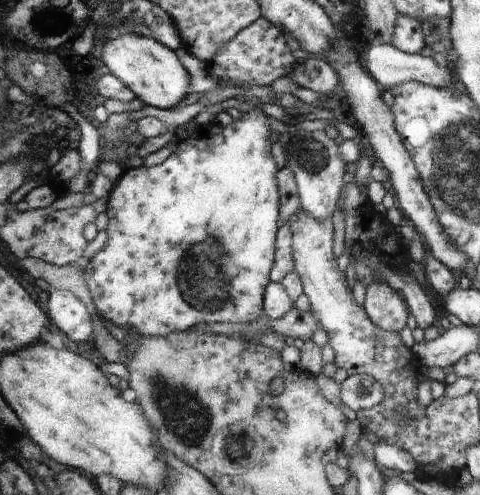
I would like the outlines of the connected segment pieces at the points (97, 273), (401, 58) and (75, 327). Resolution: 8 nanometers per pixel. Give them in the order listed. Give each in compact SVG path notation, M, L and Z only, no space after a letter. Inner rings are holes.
M259 108L244 112L240 119L234 120L229 126L224 126L216 121L211 122L209 125L194 130L192 136L188 136L188 138L179 142L177 150L162 164L151 168L150 166L142 166L125 171L114 189L112 198L109 199L107 213L109 214L111 223L109 224L110 240L108 240L108 246L94 260L91 260L91 263L85 270L89 288L103 318L110 320L112 324L116 324L118 327L131 330L133 334L142 334L142 336L169 336L172 332L176 332L176 330L190 330L190 328L206 326L209 323L256 322L256 320L260 320L260 318L265 316L263 298L266 295L266 289L270 283L271 269L275 265L276 240L278 239L280 228L278 226L280 194L278 194L278 184L276 184L278 168L276 168L276 164L274 164L274 160L270 156L270 142L268 142L270 125L268 117ZM206 212L208 212L208 220L210 220L208 222L208 232L210 232L212 238L218 238L222 242L224 250L222 250L222 246L218 242L208 240L210 236L206 232Z
M370 44L366 51L360 54L360 60L364 63L365 70L372 76L376 84L384 86L385 89L394 88L396 84L402 82L420 82L434 87L453 87L454 76L446 66L440 66L433 58L426 58L421 54L408 54L397 50L393 45Z
M53 292L48 303L49 316L59 332L74 341L90 341L97 325L88 306L74 292Z

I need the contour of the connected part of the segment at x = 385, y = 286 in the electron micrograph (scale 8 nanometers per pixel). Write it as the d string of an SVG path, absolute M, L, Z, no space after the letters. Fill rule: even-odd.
M374 280L366 286L363 308L374 324L383 330L400 332L406 326L408 310L404 300L385 280Z

